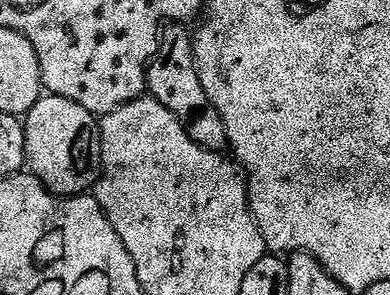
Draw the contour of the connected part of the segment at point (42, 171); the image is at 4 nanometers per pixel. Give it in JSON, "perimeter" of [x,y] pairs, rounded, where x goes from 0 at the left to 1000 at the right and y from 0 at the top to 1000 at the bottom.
{"perimeter":[[[115,319],[77,369],[62,424],[62,522],[79,590],[90,593],[115,634],[138,661],[182,668],[233,651],[244,637],[246,610],[267,549],[262,546],[262,492],[249,478],[256,464],[256,420],[249,393],[231,386],[210,356],[190,342],[169,342],[169,329]]]}

